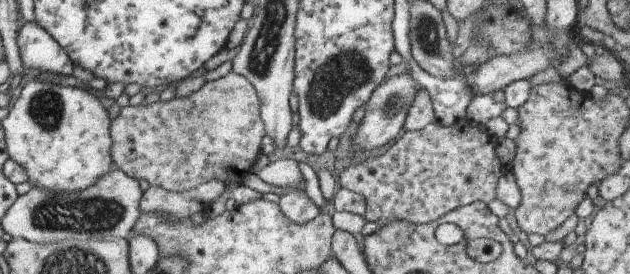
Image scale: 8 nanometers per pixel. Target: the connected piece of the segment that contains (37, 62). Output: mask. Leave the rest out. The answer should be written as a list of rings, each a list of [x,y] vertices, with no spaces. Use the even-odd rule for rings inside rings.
[[[25,22],[16,33],[19,59],[25,69],[71,76],[72,63],[57,42],[36,23]]]

